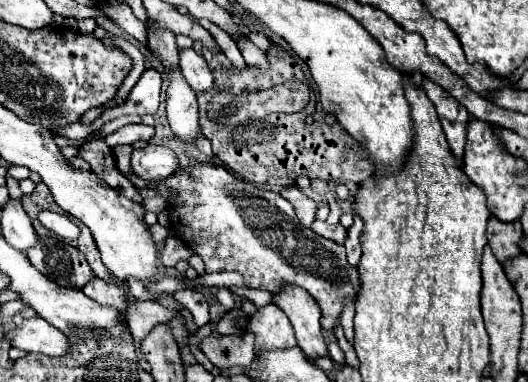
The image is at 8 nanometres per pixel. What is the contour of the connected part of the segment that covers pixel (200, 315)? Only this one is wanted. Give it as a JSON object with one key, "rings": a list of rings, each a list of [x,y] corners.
{"rings":[[[186,288],[186,290],[176,290],[172,296],[176,298],[176,302],[184,304],[190,310],[196,326],[198,326],[198,322],[206,324],[210,320],[210,316],[208,316],[208,304],[206,304],[206,300],[204,300],[204,296],[200,292]]]}

